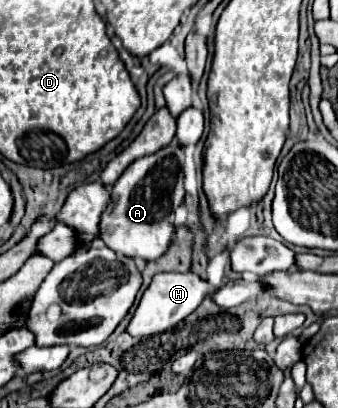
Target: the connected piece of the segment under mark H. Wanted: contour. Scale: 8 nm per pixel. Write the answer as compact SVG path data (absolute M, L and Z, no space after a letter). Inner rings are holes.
M160 273L152 279L150 287L144 291L140 305L128 325L128 333L134 337L150 337L154 333L162 333L174 325L178 325L184 317L194 313L194 309L206 299L212 297L218 287L210 285L206 279L194 273Z

